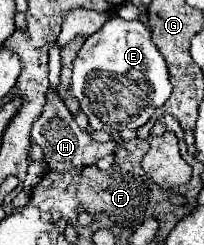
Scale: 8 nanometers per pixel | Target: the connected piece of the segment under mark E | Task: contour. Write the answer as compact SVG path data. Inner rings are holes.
M111 16L99 32L85 40L73 60L71 90L93 130L113 134L125 128L141 128L149 122L155 108L167 102L171 88L165 58L151 42L151 32L139 20L127 22L119 16Z

